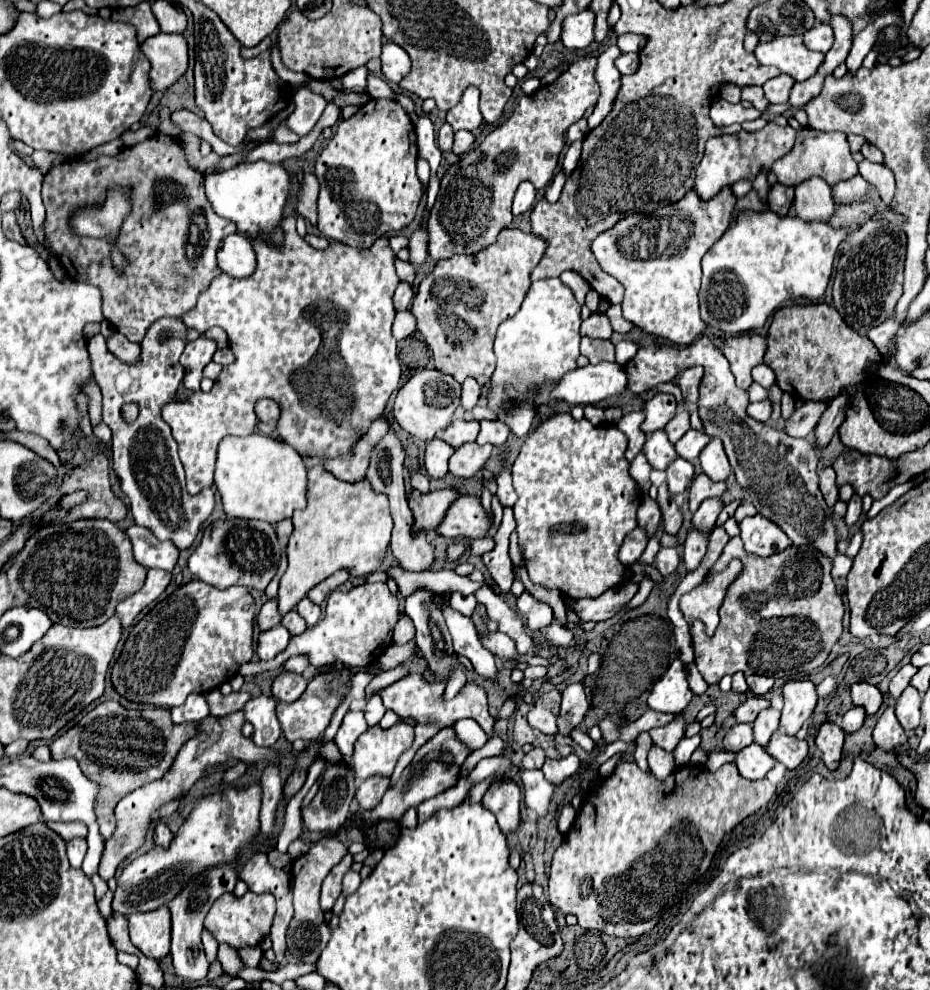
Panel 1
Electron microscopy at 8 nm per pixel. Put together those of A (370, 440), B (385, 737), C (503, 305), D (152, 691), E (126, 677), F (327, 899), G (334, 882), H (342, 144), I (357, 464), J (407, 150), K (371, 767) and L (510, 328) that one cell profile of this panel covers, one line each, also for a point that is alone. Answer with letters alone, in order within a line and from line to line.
A I
B K
C
D E
F G
H J
L

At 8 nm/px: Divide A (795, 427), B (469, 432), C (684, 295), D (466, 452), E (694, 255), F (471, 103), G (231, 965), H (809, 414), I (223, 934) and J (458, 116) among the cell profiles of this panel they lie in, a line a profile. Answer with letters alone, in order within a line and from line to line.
A H
B
C E
D
F J
G
I

